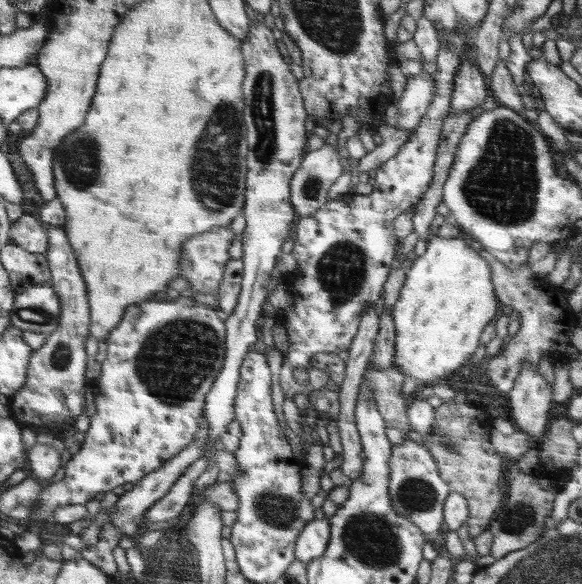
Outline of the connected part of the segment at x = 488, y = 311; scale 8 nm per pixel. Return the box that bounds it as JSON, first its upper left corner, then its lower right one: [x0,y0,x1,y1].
[391,234,497,384]

